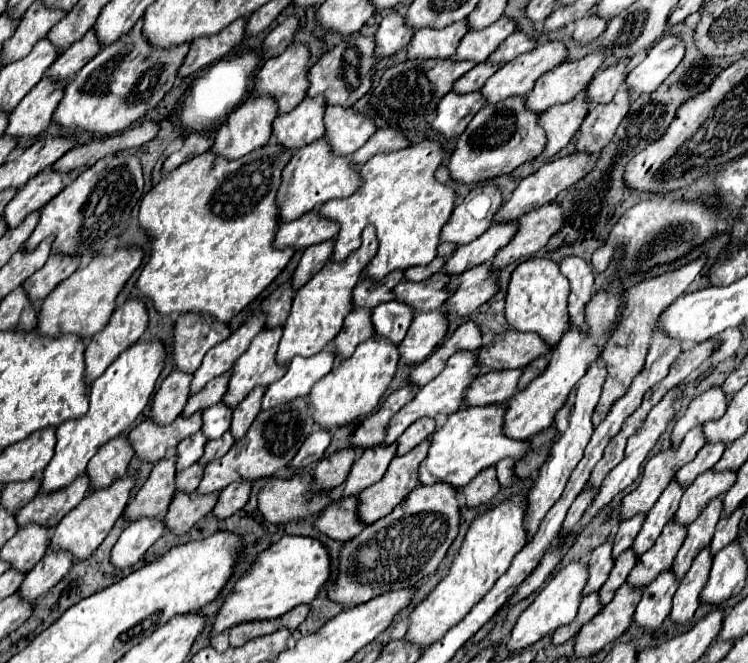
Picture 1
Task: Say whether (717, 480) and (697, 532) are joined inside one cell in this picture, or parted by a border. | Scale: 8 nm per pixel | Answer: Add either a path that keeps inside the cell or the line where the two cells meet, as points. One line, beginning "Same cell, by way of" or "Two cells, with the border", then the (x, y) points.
Two cells, with the border (687, 526), (700, 516), (700, 513), (702, 513), (706, 505), (714, 497), (723, 496)

